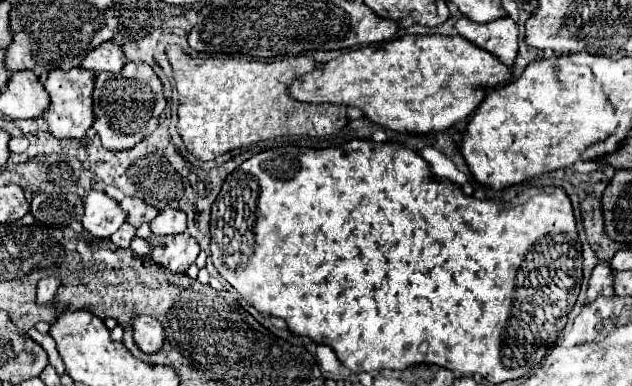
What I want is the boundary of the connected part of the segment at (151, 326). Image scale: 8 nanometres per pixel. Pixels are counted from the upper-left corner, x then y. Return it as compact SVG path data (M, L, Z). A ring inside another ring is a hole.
M133 315L131 319L133 327L133 341L143 353L155 353L163 347L165 331L159 325L159 321L151 315Z

